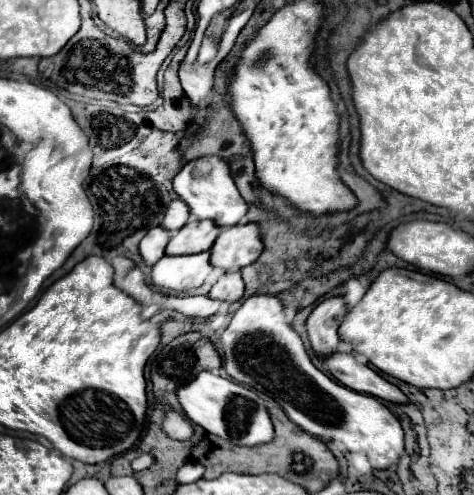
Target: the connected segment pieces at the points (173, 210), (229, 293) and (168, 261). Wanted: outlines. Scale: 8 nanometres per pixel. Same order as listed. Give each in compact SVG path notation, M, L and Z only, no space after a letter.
M175 199L175 201L167 207L165 217L163 217L163 221L159 223L159 227L163 227L165 231L173 233L173 231L179 231L179 227L183 227L187 221L189 221L189 209L185 207L185 203L181 203L181 199Z
M239 271L237 273L223 273L217 283L209 291L211 299L225 301L225 303L235 303L243 297L243 281Z
M209 253L185 257L161 257L151 267L151 283L161 291L193 291L213 271L209 267Z

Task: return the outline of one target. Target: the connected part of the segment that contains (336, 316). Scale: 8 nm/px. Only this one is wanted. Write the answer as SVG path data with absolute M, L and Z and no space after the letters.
M331 297L321 301L307 319L307 333L311 347L319 359L333 355L339 347L337 329L345 319L345 301L343 297Z

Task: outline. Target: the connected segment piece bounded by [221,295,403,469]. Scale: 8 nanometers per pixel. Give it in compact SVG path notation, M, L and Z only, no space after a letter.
M253 295L247 297L241 307L233 313L233 319L229 327L221 335L221 343L225 347L225 369L227 373L239 381L245 383L269 397L273 397L287 413L287 417L297 423L303 431L323 439L323 441L341 441L349 451L361 451L369 457L371 465L375 469L389 469L399 463L399 457L403 453L403 429L399 419L377 399L369 397L365 393L357 393L349 387L343 387L341 383L333 381L329 375L319 371L301 341L301 337L293 331L293 327L285 321L283 305L273 295Z

